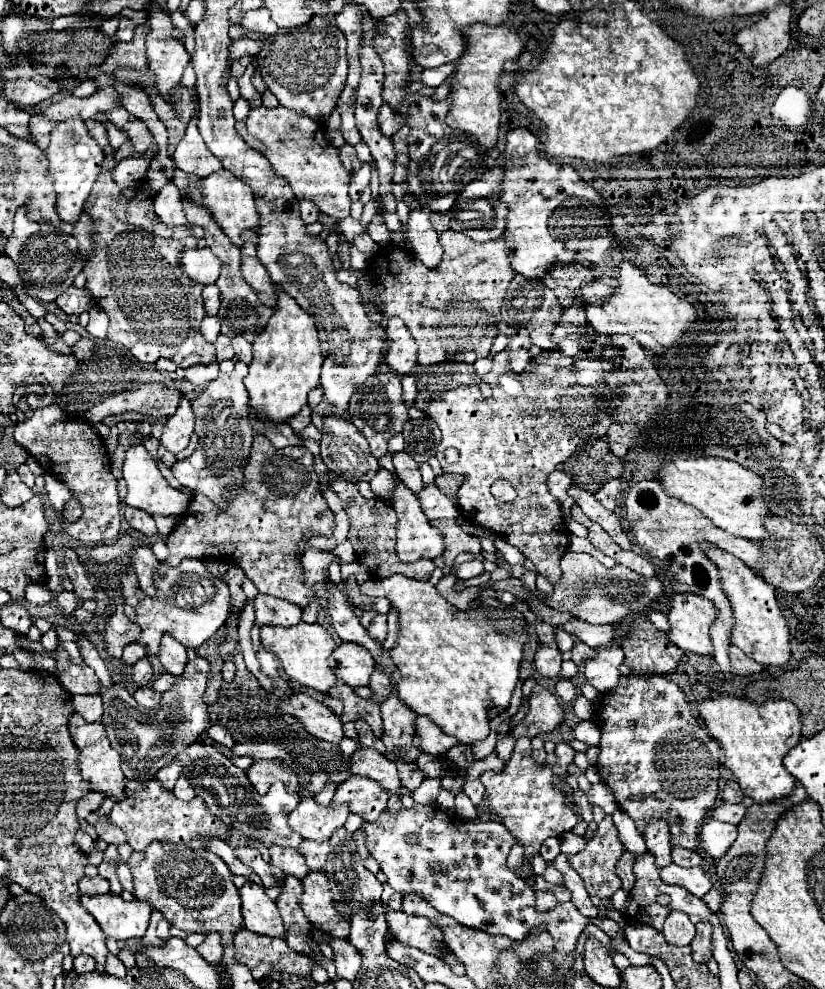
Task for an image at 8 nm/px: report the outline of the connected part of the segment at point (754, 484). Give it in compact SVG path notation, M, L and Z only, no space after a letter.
M675 456L661 464L661 482L665 490L699 508L707 518L711 518L719 528L733 536L749 538L749 540L765 540L769 532L765 530L765 520L771 518L769 502L763 498L765 480L749 468L739 466L737 462L729 462L723 458L691 458L691 456Z

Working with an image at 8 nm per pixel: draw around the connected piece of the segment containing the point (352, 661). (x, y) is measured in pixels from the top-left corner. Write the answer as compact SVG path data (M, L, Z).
M343 642L331 654L329 668L345 684L349 684L351 688L359 688L359 686L369 684L369 676L375 670L375 662L369 650L365 650L363 646L353 644L353 642Z

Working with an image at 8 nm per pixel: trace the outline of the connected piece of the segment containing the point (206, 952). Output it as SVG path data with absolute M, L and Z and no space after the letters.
M209 934L207 940L197 946L197 952L211 964L219 964L219 960L223 958L223 940L221 934Z

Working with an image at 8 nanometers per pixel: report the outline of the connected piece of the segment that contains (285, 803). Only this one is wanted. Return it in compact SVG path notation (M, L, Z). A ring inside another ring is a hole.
M185 746L179 754L177 760L185 766L189 782L195 786L195 792L209 804L209 810L221 818L227 826L237 828L241 834L263 842L267 848L269 846L281 846L281 848L299 848L303 838L293 832L287 824L289 812L293 812L305 792L299 794L289 794L285 790L283 782L275 782L267 796L257 794L253 790L253 784L249 782L247 774L237 768L231 760L223 758L215 748L211 746Z

